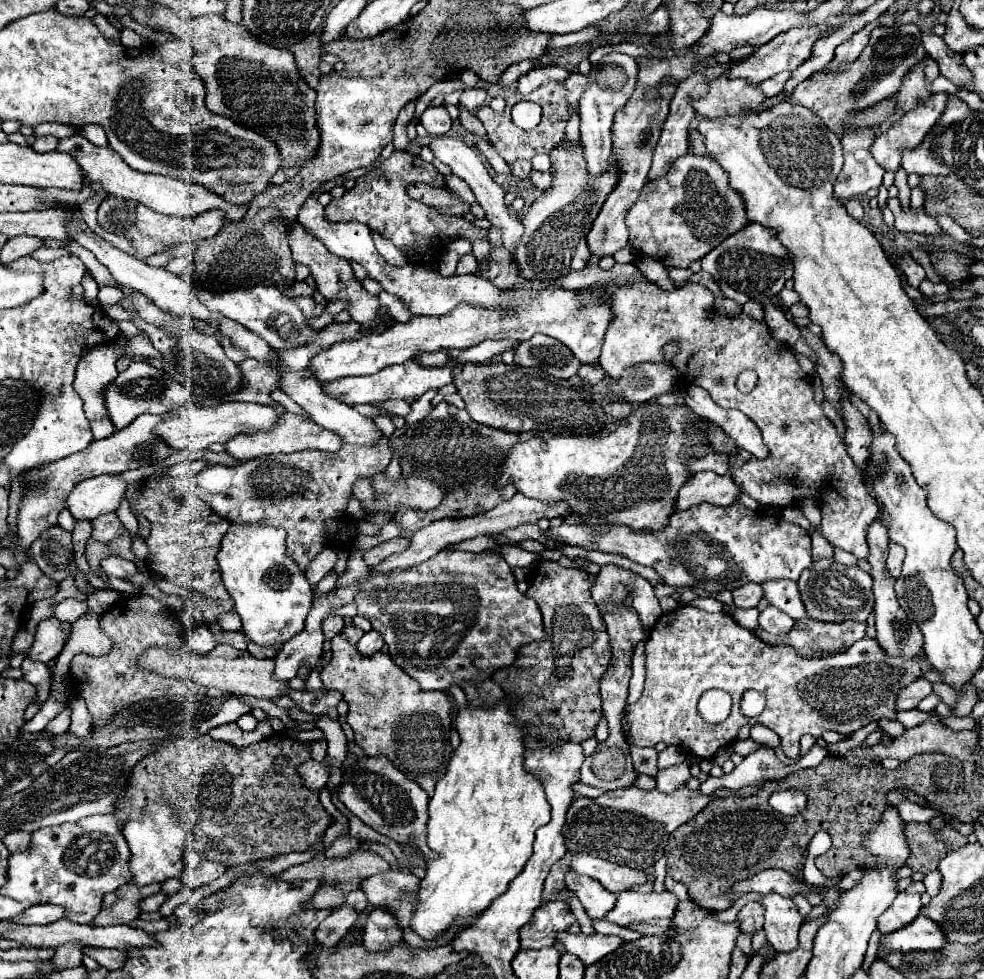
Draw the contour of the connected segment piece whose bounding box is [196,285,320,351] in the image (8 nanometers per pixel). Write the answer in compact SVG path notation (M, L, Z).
M252 287L250 291L246 289L238 289L238 291L230 291L230 293L222 293L222 295L214 295L208 291L198 289L198 297L202 299L202 303L206 303L206 307L210 307L212 311L218 311L238 323L242 323L246 329L262 335L262 339L266 339L266 343L270 343L276 351L292 351L298 349L304 343L312 343L318 339L320 331L308 325L308 319L304 317L304 313L300 311L300 307L286 297L278 287Z

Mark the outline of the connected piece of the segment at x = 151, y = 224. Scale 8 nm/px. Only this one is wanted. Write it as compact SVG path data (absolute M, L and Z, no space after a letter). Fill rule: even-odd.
M110 197L106 203L100 203L98 209L98 225L110 233L124 235L130 239L136 247L136 257L146 259L148 255L154 255L162 251L166 245L176 245L176 243L194 243L200 239L208 239L220 231L222 225L226 225L224 215L220 209L210 209L200 213L194 219L184 219L184 217L168 217L158 211L150 211L150 207L136 203L136 201L126 201L120 197Z

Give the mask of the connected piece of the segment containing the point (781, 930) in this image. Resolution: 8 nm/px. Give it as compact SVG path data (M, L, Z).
M766 895L762 899L766 909L766 937L776 953L788 953L798 947L798 931L804 917L792 899L780 895Z

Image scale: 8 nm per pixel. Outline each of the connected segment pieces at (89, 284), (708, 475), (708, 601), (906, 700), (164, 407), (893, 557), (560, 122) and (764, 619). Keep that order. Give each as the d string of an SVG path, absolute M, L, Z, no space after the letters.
M86 275L86 277L82 279L82 287L84 287L84 299L86 299L86 303L88 303L88 305L94 305L96 295L98 295L98 285L96 285L96 281Z
M702 471L692 475L678 491L674 509L686 511L692 505L698 503L710 503L710 505L732 505L736 503L738 487L730 479L730 473L716 475L712 471Z
M698 597L698 599L694 599L691 604L694 607L698 607L698 609L704 609L704 611L708 611L708 613L724 611L724 609L722 609L724 605L722 605L718 599L712 599L712 597Z
M918 679L914 683L910 683L908 687L904 687L898 693L898 701L896 701L896 709L898 711L910 711L916 709L918 703L928 697L932 693L932 683L928 683L926 679Z
M134 361L126 371L118 373L118 377L110 385L106 385L104 405L106 405L106 411L112 415L114 427L122 429L142 413L162 415L180 405L194 405L194 399L190 397L186 387L182 387L178 381L170 377L166 379L166 375L162 375L162 369L156 369L142 361Z
M890 543L890 549L888 549L888 559L886 559L886 567L888 567L888 573L892 577L898 579L900 575L900 567L902 567L902 561L904 561L904 551L902 547Z
M550 81L542 87L538 87L536 91L538 91L536 101L542 107L542 121L538 123L536 129L530 129L530 131L518 129L510 119L510 103L508 101L506 101L506 109L502 113L494 113L488 105L478 107L478 111L476 111L476 119L484 125L491 144L500 155L504 155L506 163L512 163L516 159L532 159L534 155L540 155L540 153L550 153L564 139L564 127L572 115L572 107L562 95L564 93L562 83Z
M768 605L766 609L760 611L758 623L762 629L766 629L772 635L782 635L786 631L790 631L790 627L794 625L794 619L790 619L784 611L778 611L778 607Z

